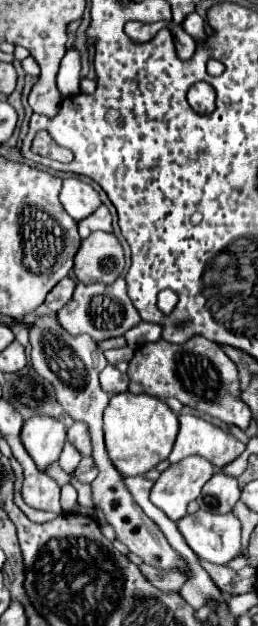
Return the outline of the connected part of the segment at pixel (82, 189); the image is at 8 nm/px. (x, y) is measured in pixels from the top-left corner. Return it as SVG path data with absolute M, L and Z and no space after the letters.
M70 177L70 179L64 179L62 191L60 191L60 203L64 205L66 213L72 219L82 221L84 217L88 217L98 209L100 195L92 185L80 181L78 177Z

